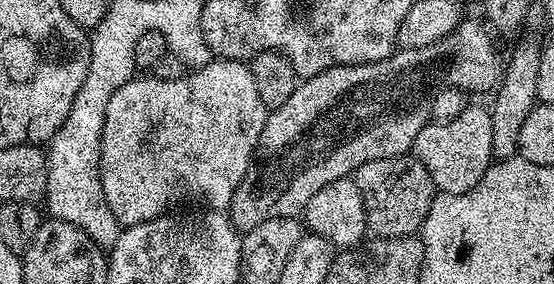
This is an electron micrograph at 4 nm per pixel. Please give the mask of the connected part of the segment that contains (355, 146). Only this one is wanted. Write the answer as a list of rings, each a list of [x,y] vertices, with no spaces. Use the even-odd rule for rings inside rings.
[[[464,18],[453,33],[433,45],[421,49],[404,47],[376,63],[330,67],[328,71],[302,80],[293,89],[293,97],[268,114],[261,129],[251,168],[241,185],[237,185],[233,201],[227,206],[226,214],[235,230],[246,233],[257,229],[261,221],[273,221],[273,217],[293,219],[302,216],[313,195],[331,182],[354,176],[357,168],[369,161],[408,154],[414,148],[417,133],[421,133],[426,123],[432,122],[431,102],[442,87],[468,93],[494,92],[502,83],[505,70],[504,56],[499,56],[494,38],[496,36],[486,22]]]

